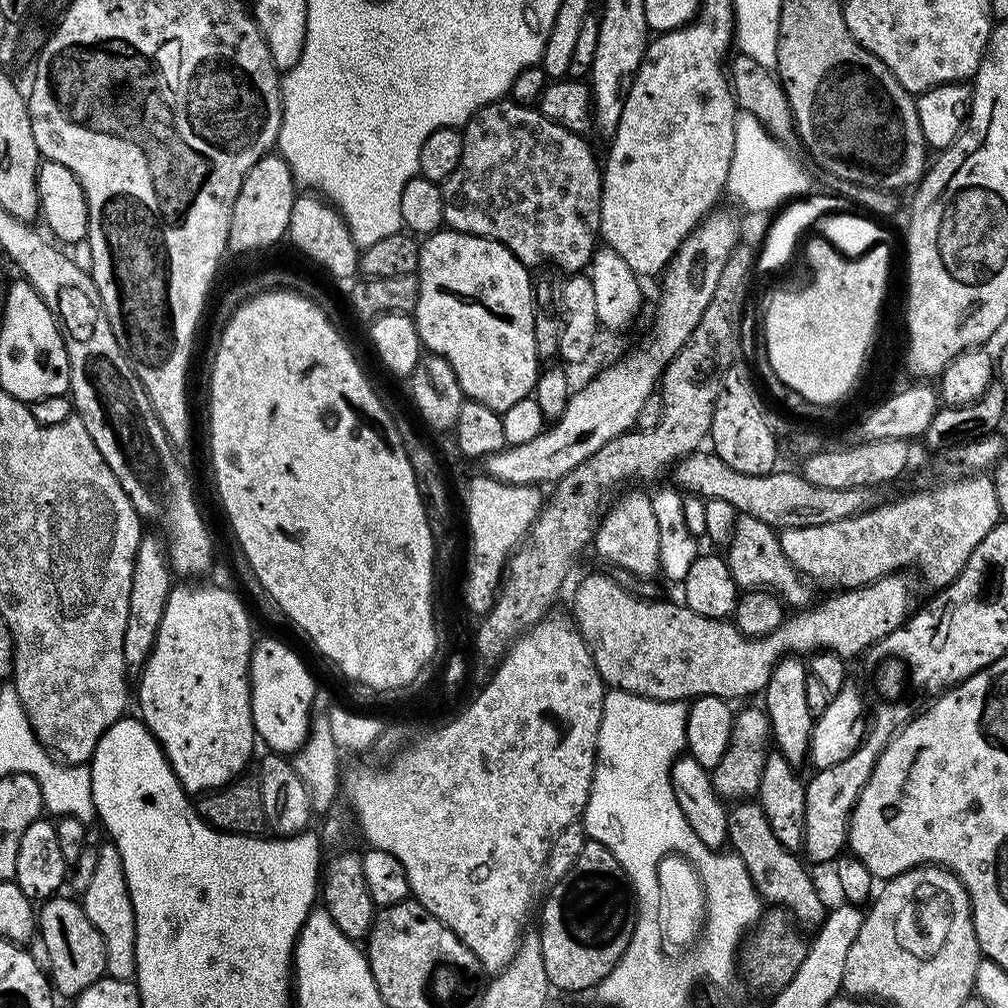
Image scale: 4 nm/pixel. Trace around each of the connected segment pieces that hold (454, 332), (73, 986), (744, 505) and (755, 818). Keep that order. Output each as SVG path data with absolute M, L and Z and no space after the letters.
M441 230L433 232L431 236L421 243L420 257L418 258L418 266L414 275L418 282L418 302L414 309L414 319L416 321L416 329L420 335L421 345L431 355L444 356L446 362L450 362L450 370L454 370L454 374L458 378L461 393L467 399L482 402L486 406L490 406L490 410L501 414L508 412L510 406L529 399L533 395L538 375L536 343L534 342L534 314L536 313L536 306L532 299L534 280L530 275L529 269L525 268L522 262L518 262L518 258L514 258L514 254L509 248L496 240L488 240L485 236L471 236L465 232Z
M57 894L43 901L38 908L38 934L46 942L51 957L50 983L57 993L75 998L94 982L105 979L108 971L108 955L102 934L86 918L84 905L79 899L67 900L64 894Z
M697 450L685 456L674 466L674 481L683 491L703 499L729 502L737 513L758 518L774 530L786 528L821 528L830 522L838 522L856 515L869 503L869 493L863 488L830 490L806 482L799 471L768 472L765 476L751 476L738 472L721 455L713 451Z
M733 803L726 812L727 828L728 840L732 843L729 844L731 851L742 858L761 901L787 910L801 925L819 925L826 915L826 907L824 908L819 894L816 893L816 884L796 857L797 853L782 842L778 842L759 803Z

